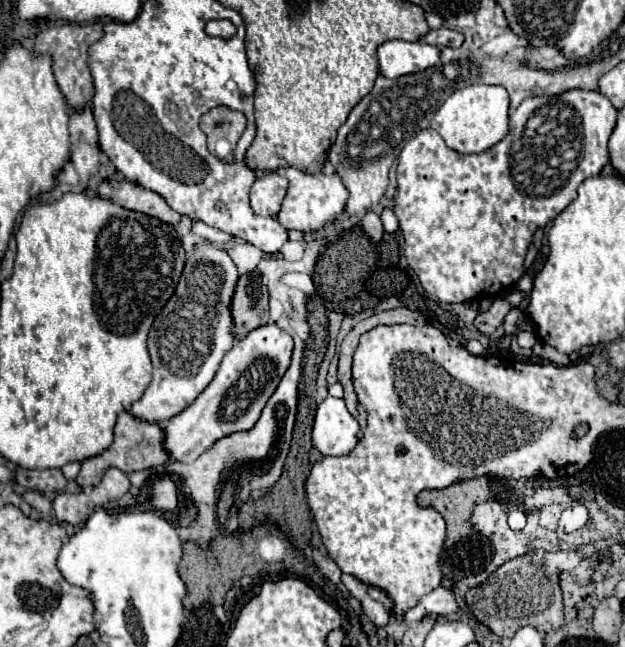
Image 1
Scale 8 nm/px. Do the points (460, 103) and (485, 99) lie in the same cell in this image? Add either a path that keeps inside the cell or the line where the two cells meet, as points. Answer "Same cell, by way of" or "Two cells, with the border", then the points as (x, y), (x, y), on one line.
Same cell, by way of (467, 106)

